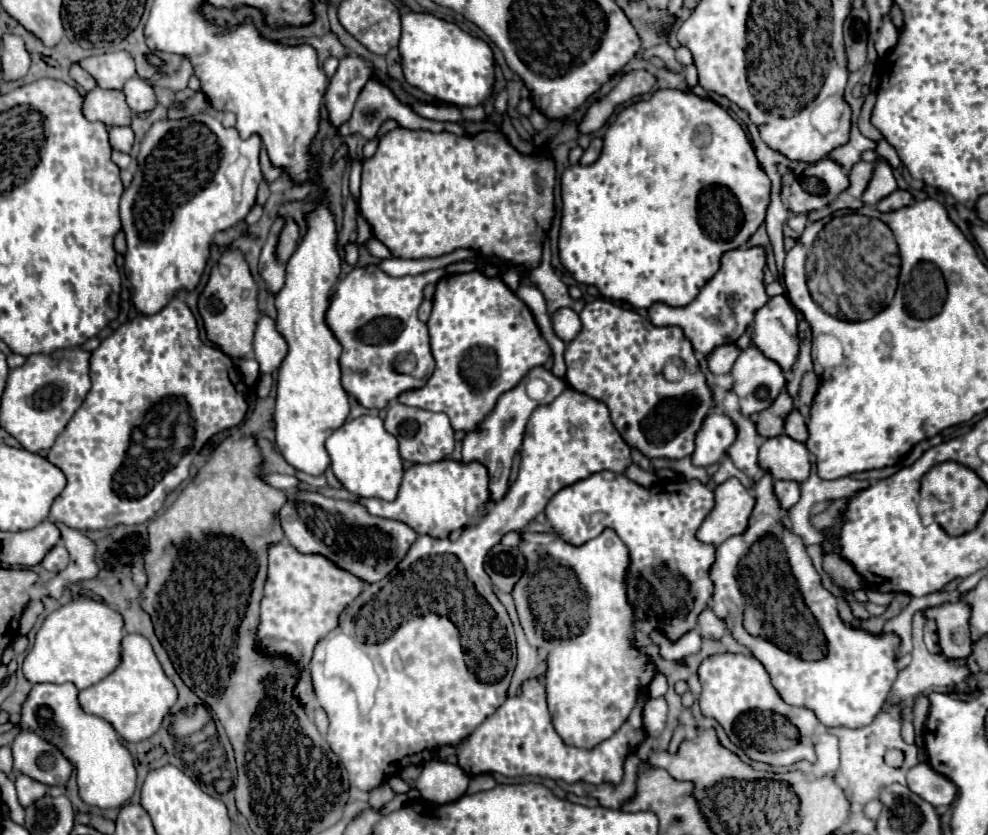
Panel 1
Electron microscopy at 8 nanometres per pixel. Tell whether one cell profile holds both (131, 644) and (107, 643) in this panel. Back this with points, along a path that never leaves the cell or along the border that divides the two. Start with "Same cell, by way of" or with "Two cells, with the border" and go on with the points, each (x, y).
Two cells, with the border (79, 691), (96, 685), (96, 683), (110, 675), (112, 671), (115, 671), (116, 667), (119, 667), (120, 643), (124, 633)

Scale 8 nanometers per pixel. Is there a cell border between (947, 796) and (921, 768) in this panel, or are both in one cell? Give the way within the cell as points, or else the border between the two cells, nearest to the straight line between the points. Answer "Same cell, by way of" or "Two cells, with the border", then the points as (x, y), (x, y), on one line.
Same cell, by way of (939, 781)

